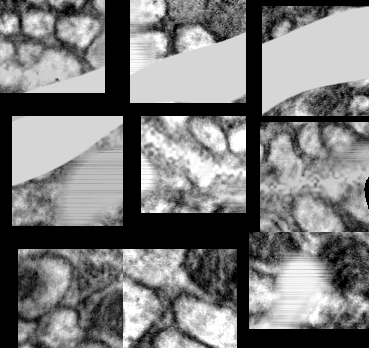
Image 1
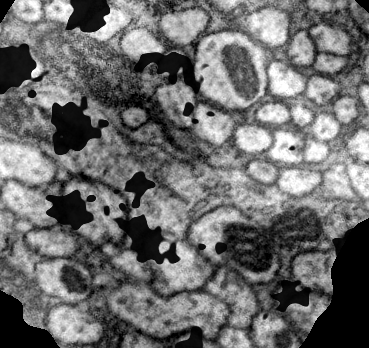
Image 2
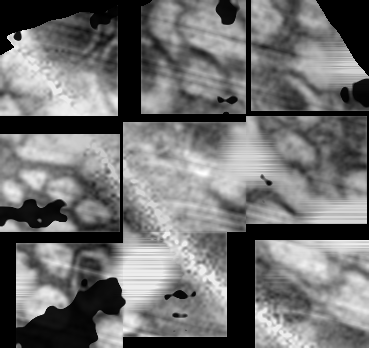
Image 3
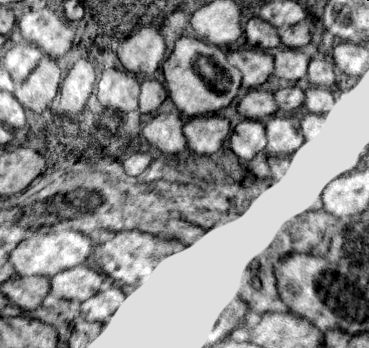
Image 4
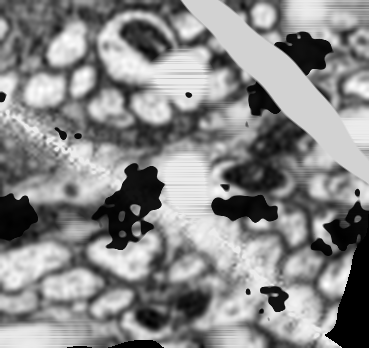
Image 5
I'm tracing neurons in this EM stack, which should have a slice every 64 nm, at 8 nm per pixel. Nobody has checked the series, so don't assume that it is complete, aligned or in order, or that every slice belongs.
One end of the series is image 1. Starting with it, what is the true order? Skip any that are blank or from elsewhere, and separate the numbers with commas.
1, 3, 4, 2, 5

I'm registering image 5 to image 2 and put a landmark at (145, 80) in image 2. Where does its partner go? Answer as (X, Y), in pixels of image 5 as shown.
(73, 110)

